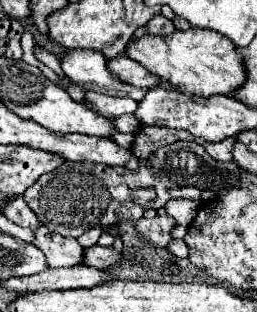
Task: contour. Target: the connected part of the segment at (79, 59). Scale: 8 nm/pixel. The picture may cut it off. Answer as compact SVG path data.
M72 49L66 55L62 55L60 61L70 81L74 81L84 89L92 89L116 97L132 97L134 101L140 101L148 91L148 89L138 89L134 85L122 83L116 75L110 75L108 59L104 55L98 55L98 51Z

